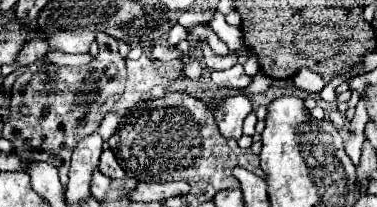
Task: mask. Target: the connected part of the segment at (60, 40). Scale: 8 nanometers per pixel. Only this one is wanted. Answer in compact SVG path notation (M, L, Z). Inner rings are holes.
M92 31L84 33L56 33L48 37L48 47L60 53L88 53L90 43L94 41Z

